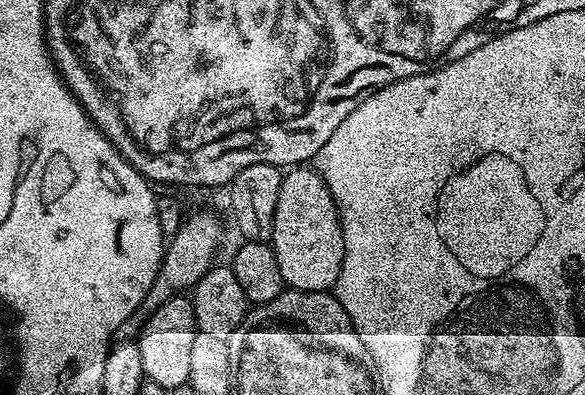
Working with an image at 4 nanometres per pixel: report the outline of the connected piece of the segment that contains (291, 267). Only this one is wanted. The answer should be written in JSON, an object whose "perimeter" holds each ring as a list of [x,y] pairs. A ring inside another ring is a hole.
{"perimeter":[[[296,166],[284,172],[270,243],[289,289],[327,292],[335,285],[342,270],[344,235],[334,198],[315,167]]]}

